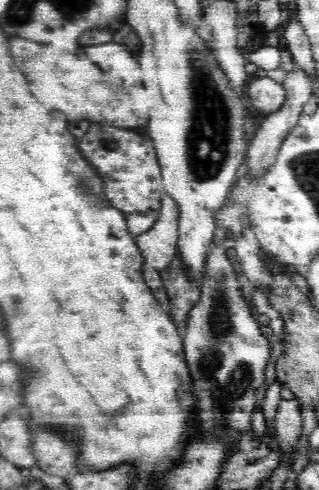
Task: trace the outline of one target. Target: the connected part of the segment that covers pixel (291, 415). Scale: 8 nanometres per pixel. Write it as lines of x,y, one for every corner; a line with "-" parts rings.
297,398
281,399
274,423
279,434
280,450
288,450
288,458
293,458
293,449
289,449
289,446
295,446
303,432
303,416

